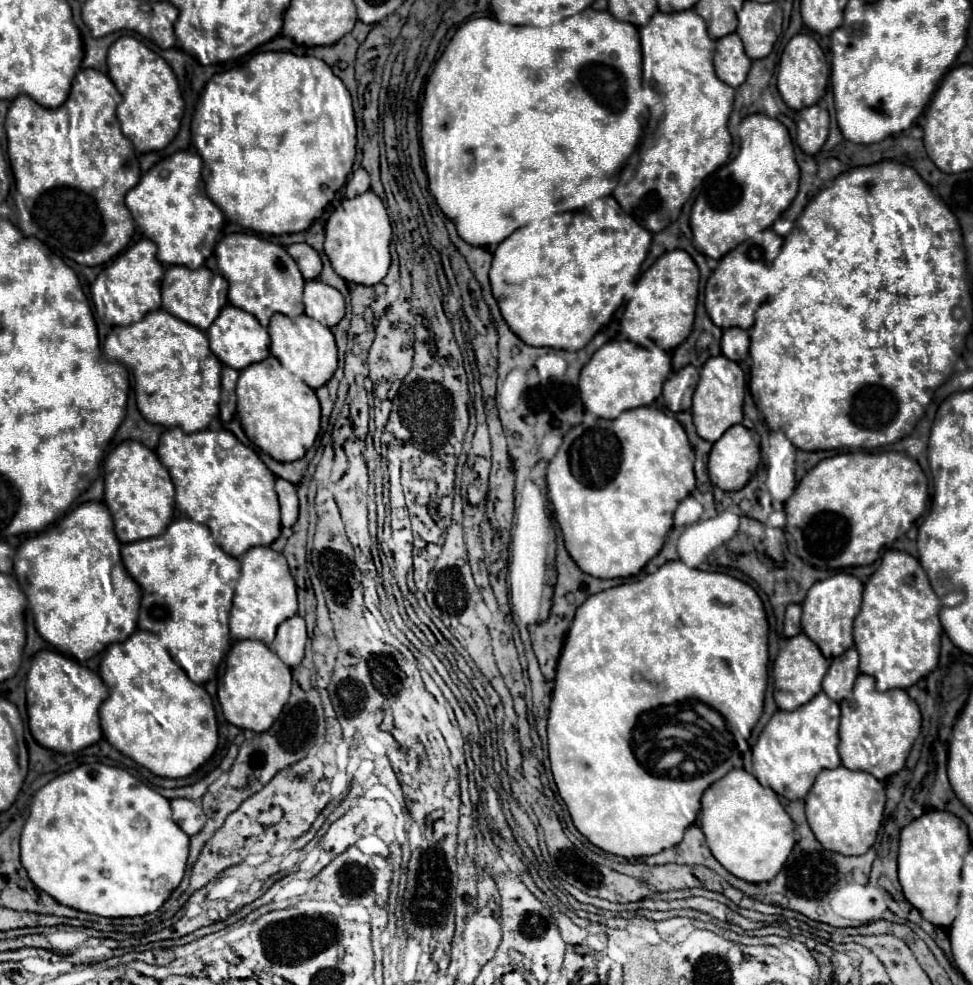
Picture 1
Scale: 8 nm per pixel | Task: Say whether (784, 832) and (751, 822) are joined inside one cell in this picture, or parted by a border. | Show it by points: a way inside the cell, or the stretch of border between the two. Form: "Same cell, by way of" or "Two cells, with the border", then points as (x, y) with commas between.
Same cell, by way of (767, 832)

